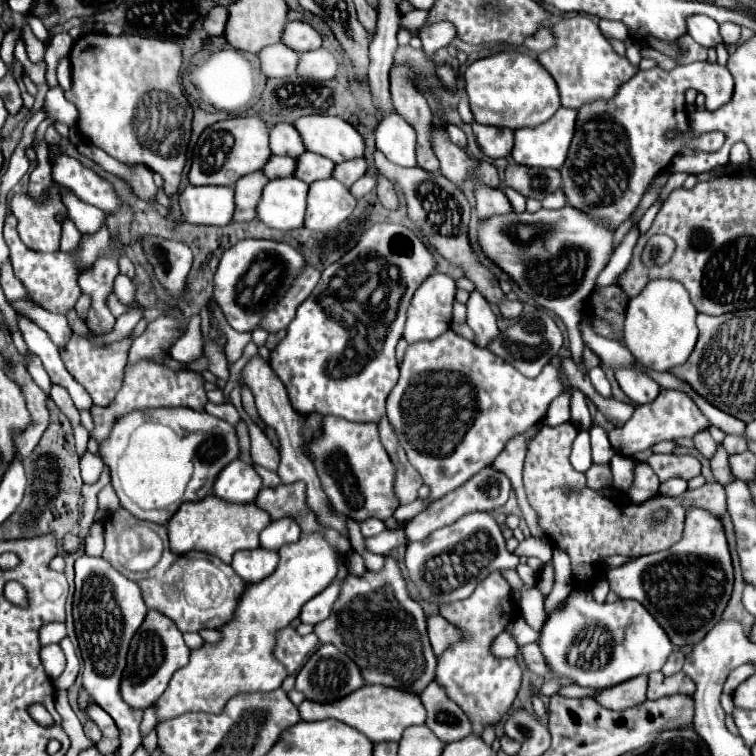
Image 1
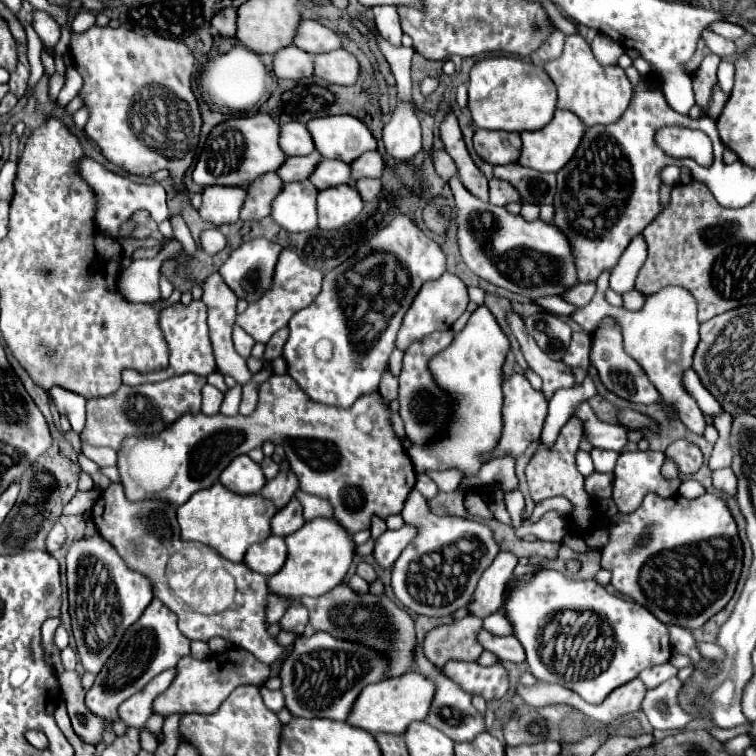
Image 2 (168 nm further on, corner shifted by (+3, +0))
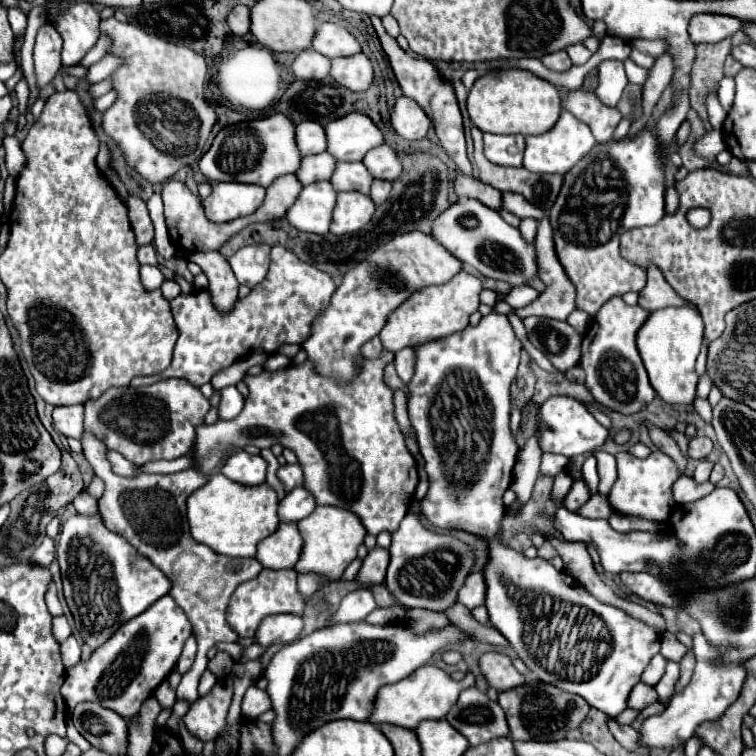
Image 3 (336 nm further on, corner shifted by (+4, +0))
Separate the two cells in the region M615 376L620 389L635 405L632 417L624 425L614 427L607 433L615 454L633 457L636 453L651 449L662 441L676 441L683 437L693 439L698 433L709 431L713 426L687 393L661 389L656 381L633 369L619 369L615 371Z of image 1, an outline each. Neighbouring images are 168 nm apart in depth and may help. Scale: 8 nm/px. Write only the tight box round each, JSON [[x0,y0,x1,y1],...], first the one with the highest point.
[[615,369,660,405],[607,389,712,457]]

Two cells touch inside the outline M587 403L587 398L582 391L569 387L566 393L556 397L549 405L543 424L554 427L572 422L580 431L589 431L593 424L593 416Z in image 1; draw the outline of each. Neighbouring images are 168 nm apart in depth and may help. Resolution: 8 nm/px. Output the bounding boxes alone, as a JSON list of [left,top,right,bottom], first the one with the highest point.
[[569,387,593,431],[543,388,571,427]]

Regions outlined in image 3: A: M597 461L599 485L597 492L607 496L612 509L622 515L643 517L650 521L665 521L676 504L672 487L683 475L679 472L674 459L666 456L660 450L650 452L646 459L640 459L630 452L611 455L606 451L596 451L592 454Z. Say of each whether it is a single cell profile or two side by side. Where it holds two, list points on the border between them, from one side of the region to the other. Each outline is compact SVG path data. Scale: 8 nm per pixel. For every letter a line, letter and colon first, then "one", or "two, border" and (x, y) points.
A: two, border (615, 456), (616, 478), (607, 496)

